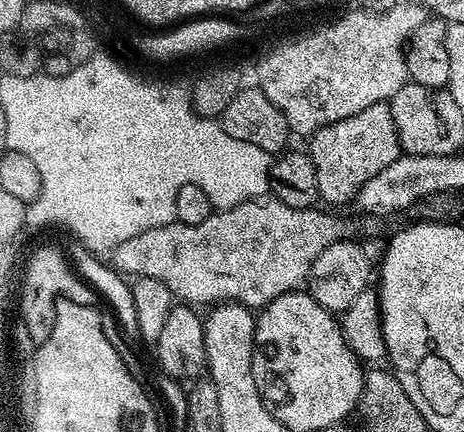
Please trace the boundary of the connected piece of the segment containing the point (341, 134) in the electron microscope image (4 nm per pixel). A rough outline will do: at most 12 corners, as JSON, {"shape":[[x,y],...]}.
{"shape":[[377,102],[309,135],[319,199],[353,203],[404,153]]}

